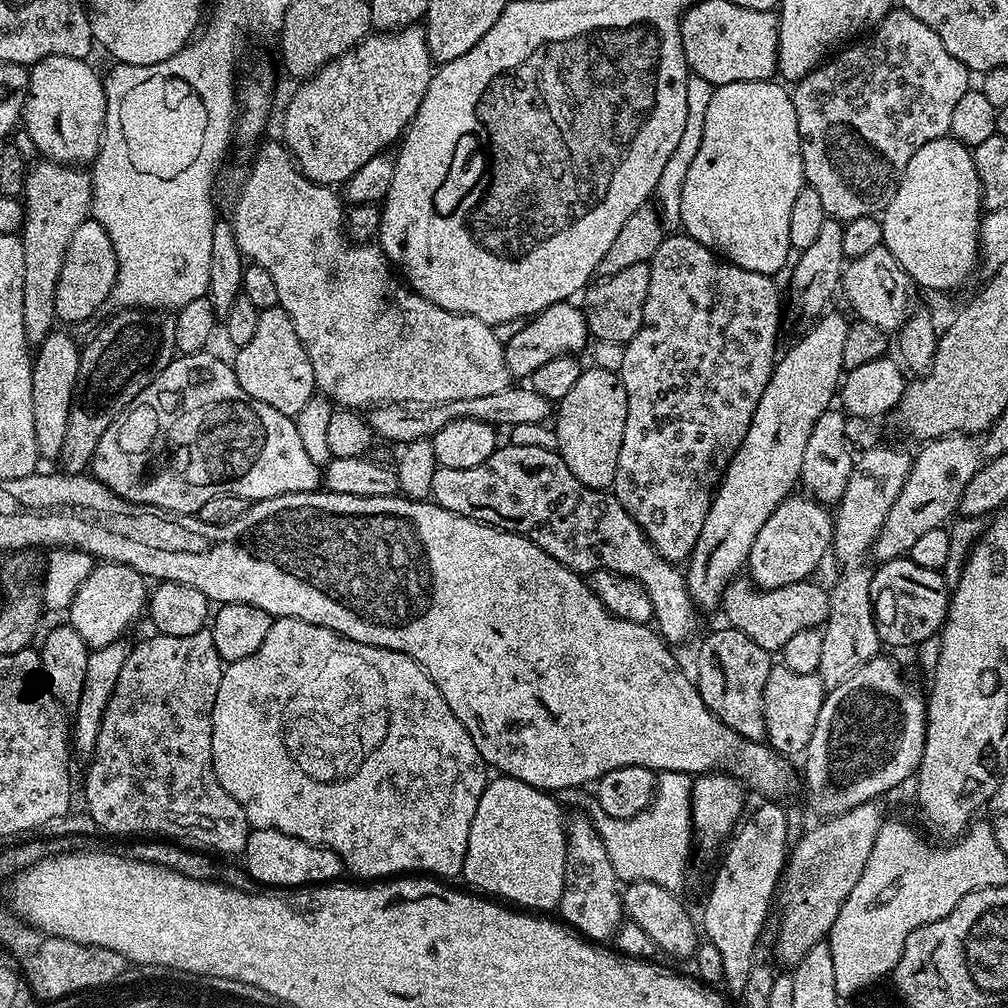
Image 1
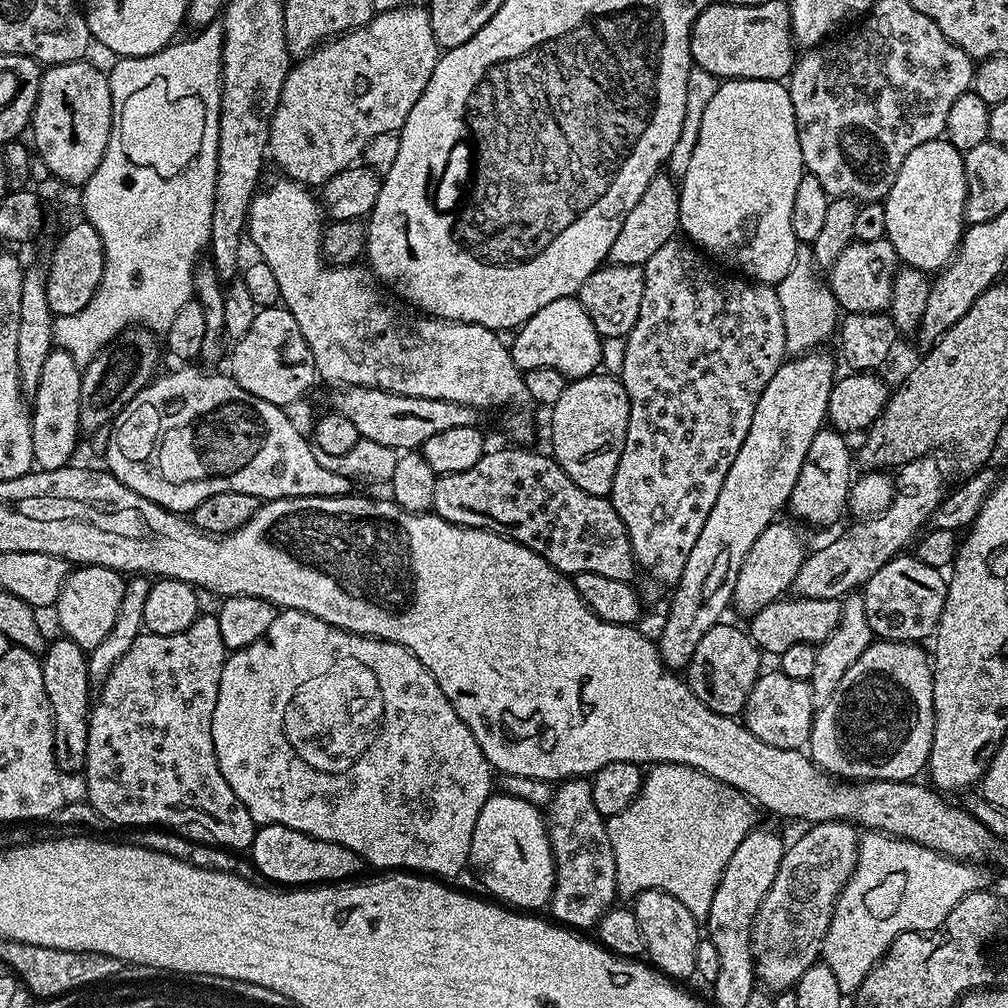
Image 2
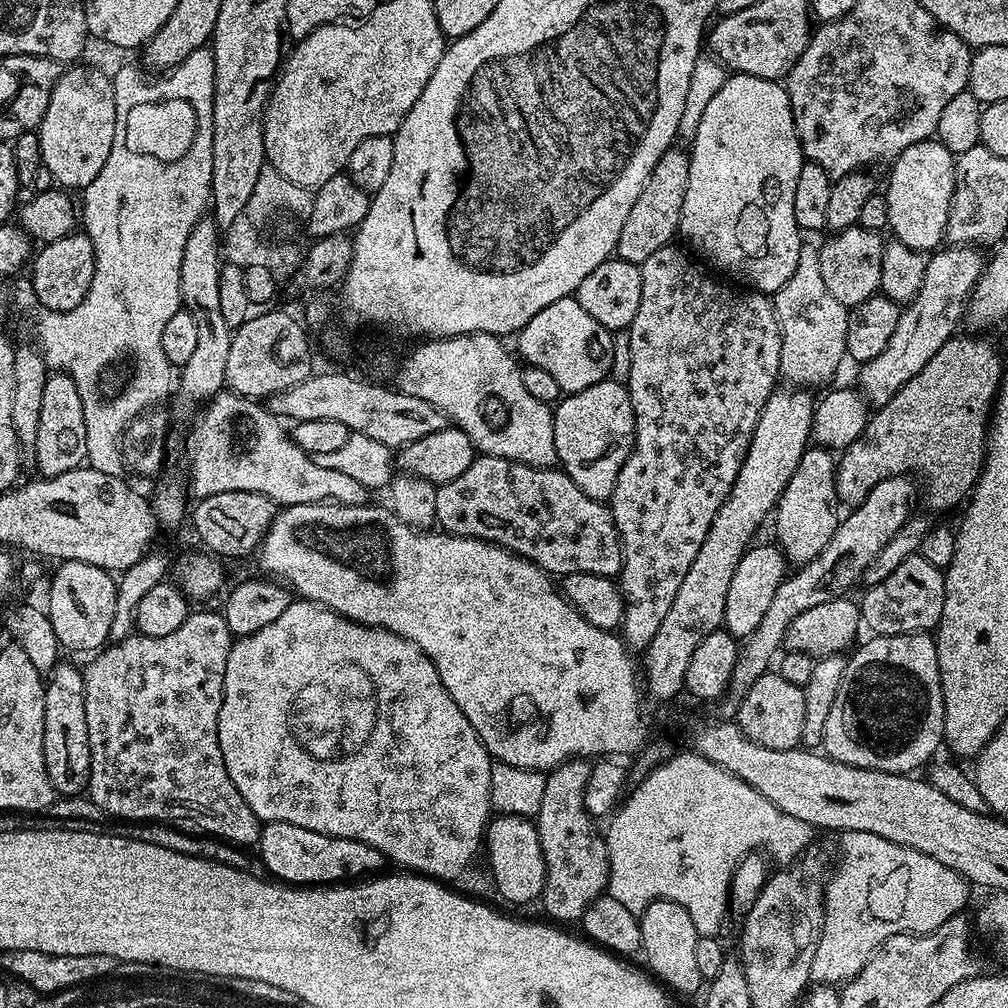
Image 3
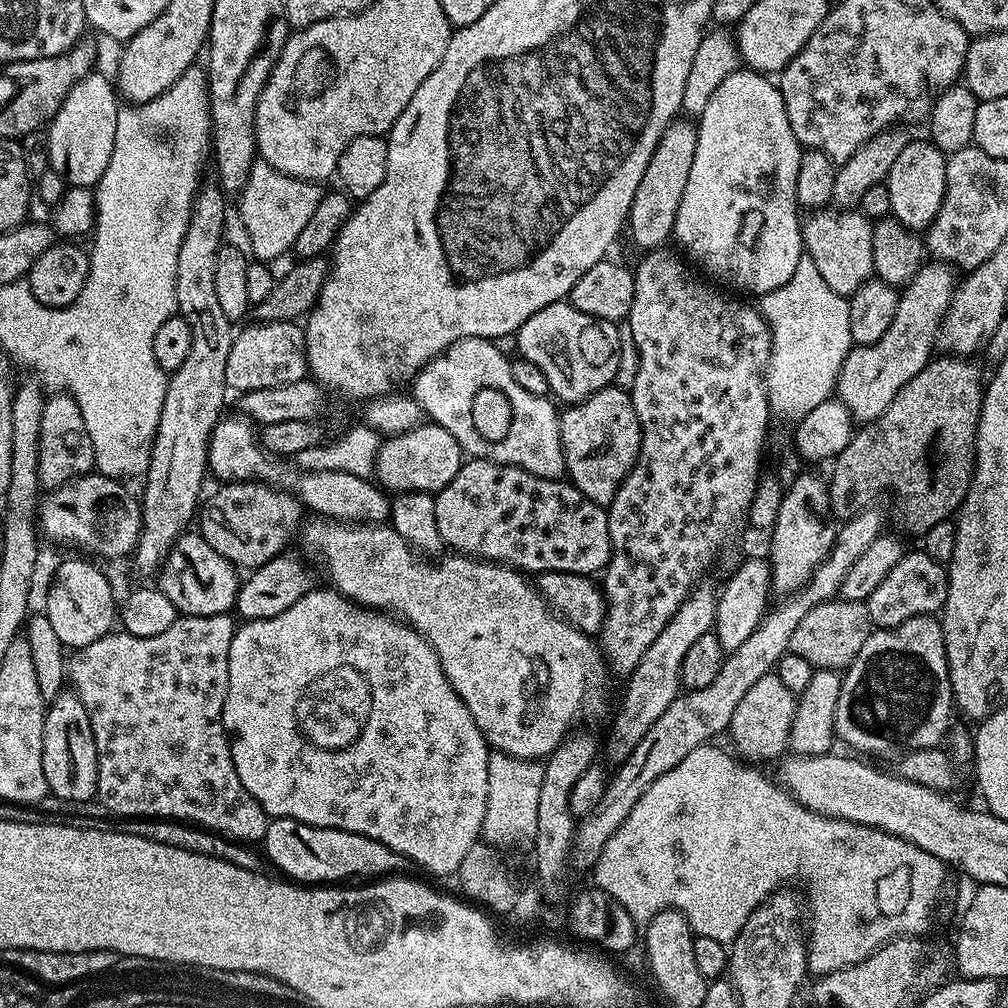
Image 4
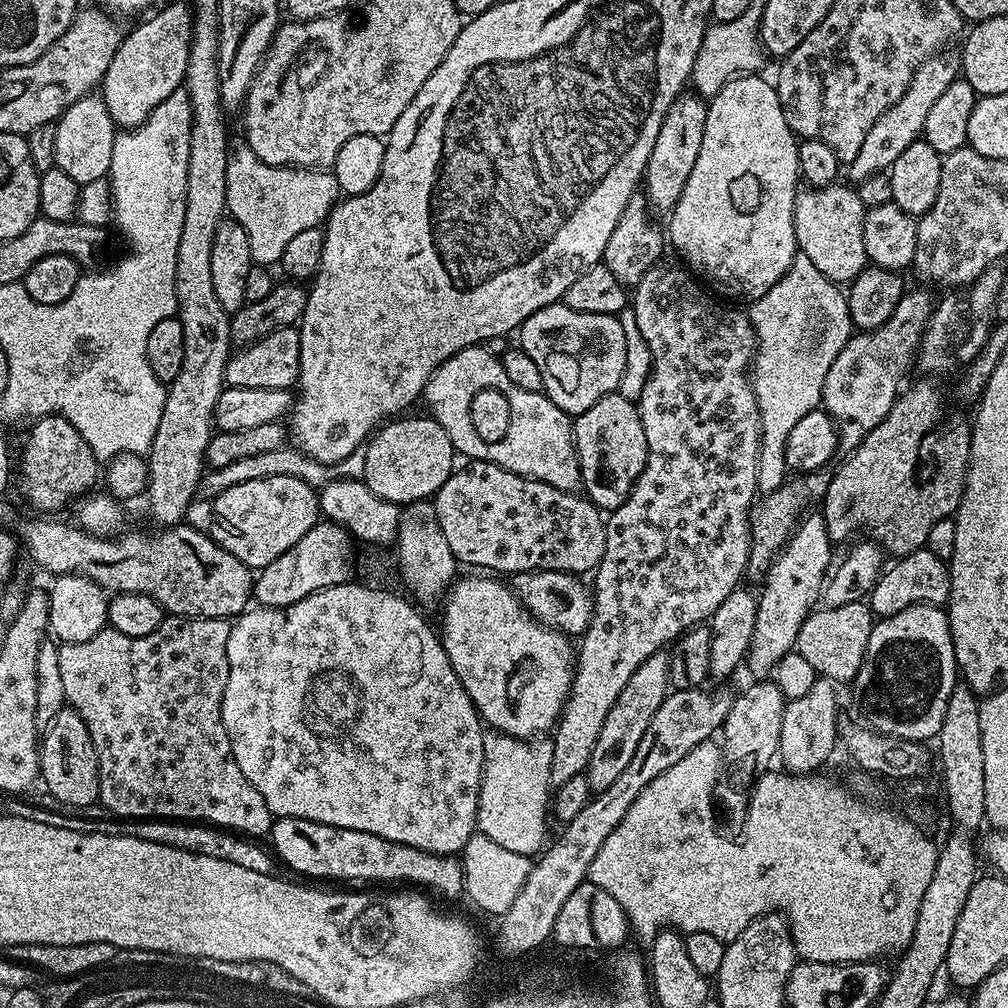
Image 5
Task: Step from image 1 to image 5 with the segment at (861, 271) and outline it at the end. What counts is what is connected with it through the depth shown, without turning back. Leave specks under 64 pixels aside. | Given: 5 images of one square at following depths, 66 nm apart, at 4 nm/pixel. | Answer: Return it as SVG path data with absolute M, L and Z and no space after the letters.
M837 182L830 188L805 187L797 191L794 202L794 234L798 251L806 254L806 258L810 258L810 262L814 262L814 266L818 266L818 270L837 286L851 284L869 263L862 242L864 203L855 190L842 185Z

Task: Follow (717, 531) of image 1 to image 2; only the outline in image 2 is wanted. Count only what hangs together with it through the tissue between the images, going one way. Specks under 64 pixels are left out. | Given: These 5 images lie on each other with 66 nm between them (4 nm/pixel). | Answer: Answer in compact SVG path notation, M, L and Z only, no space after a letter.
M813 350L785 359L774 378L770 378L766 390L762 390L758 406L754 406L754 418L750 422L746 442L742 442L742 450L738 450L738 458L734 458L734 466L730 466L726 474L726 482L722 482L722 494L718 494L718 502L714 502L714 510L710 510L710 518L706 518L706 526L702 526L702 534L698 534L698 542L694 542L690 558L686 558L686 570L682 570L682 578L674 585L673 592L676 593L672 596L672 605L668 608L660 640L658 636L660 657L669 670L687 669L694 649L698 642L702 642L706 630L725 619L724 611L732 604L734 582L738 582L738 570L742 570L742 562L746 554L750 554L750 546L754 546L754 542L758 542L758 534L762 534L762 530L766 530L766 526L779 517L776 515L785 511L794 490L794 482L798 482L798 470L802 470L806 450L810 450L814 434L825 427L828 418L830 390L838 371L835 358L824 351L828 350Z

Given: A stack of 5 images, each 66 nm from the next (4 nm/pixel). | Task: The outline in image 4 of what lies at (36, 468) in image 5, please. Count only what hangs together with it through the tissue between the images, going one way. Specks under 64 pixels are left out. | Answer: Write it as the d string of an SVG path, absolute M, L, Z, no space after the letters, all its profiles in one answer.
M66 392L49 395L42 410L42 430L38 442L38 478L44 490L59 488L68 484L77 476L93 471L96 459L86 422L82 422L82 412L74 398Z

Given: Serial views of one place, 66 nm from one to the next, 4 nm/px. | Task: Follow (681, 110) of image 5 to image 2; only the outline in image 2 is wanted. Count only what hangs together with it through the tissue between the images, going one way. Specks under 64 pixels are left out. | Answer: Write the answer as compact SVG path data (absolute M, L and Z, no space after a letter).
M661 174L653 178L650 186L638 198L638 206L626 214L626 222L622 222L622 230L618 230L618 238L614 238L614 246L610 246L607 263L622 266L643 265L661 246L666 246L677 235L680 227L680 189L671 175Z

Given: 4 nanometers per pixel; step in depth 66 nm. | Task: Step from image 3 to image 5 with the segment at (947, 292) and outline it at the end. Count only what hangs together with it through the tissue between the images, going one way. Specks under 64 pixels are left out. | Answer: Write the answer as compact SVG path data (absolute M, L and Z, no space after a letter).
M905 291L898 306L894 306L894 314L890 314L882 326L869 332L857 331L848 339L838 358L834 358L834 366L830 366L826 374L822 408L836 423L841 453L853 452L862 438L890 414L902 388L900 379L907 374L908 367L913 367L933 307L930 293Z

